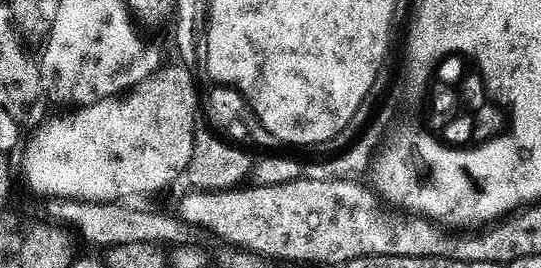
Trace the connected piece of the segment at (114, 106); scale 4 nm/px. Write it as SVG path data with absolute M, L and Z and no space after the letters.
M181 64L175 66L166 65L164 68L152 74L147 80L143 80L137 86L130 87L129 90L120 94L115 94L111 98L104 98L98 102L92 102L86 106L76 107L72 112L65 112L62 118L55 122L55 126L45 127L39 134L31 137L24 143L19 154L19 174L22 179L29 175L29 158L37 158L37 187L32 193L45 197L45 200L56 200L59 198L79 198L82 202L115 202L118 200L129 200L132 194L149 194L152 190L159 190L163 186L169 185L177 177L185 174L187 164L191 160L191 144L193 136L198 129L197 116L199 120L199 96L197 100L197 90L193 87L193 78L188 69Z

